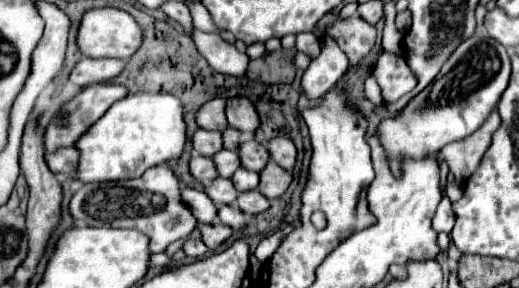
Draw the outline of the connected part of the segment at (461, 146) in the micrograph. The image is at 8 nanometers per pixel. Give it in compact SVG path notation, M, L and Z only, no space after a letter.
M494 111L488 117L488 121L474 132L474 135L442 147L438 157L448 163L457 182L465 181L466 175L470 175L470 171L478 167L478 161L482 159L482 153L490 147L492 133L498 127L500 127L500 115Z

